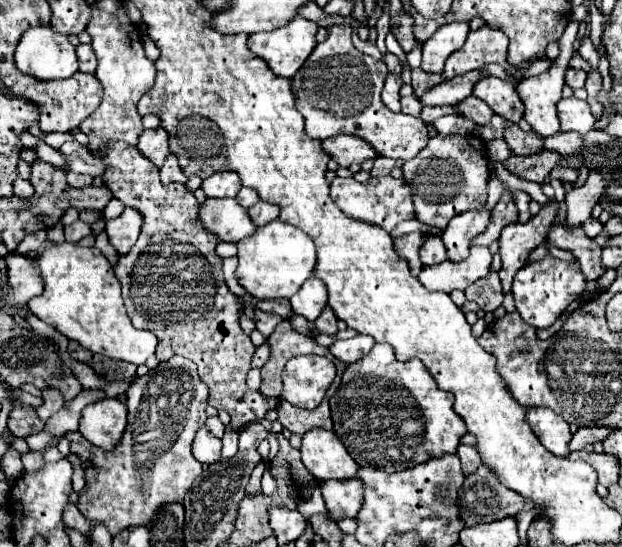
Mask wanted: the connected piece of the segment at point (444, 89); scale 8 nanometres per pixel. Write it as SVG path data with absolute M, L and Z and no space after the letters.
M480 69L476 71L470 71L462 77L454 77L452 81L450 79L444 79L440 85L428 89L422 97L418 97L418 101L422 105L428 105L428 107L434 107L434 105L456 105L460 101L464 101L466 97L472 95L472 87L476 81L480 81L484 75Z

